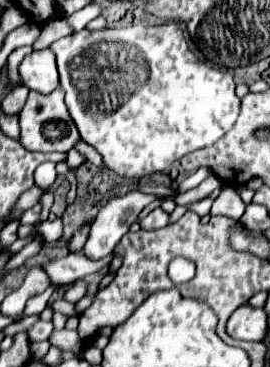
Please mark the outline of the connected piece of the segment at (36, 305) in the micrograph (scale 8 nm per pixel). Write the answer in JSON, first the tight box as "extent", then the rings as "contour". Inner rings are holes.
{"extent":[20,284,60,319],"contour":[[[55,284],[51,285],[44,291],[44,293],[40,293],[40,295],[36,295],[36,297],[32,297],[30,301],[28,301],[28,305],[26,305],[26,309],[24,309],[24,315],[20,315],[20,319],[24,319],[24,317],[30,317],[30,315],[38,315],[38,313],[42,313],[44,309],[46,309],[46,305],[48,305],[48,299],[50,299],[50,295],[53,294],[54,290],[58,288],[60,285]]]}

